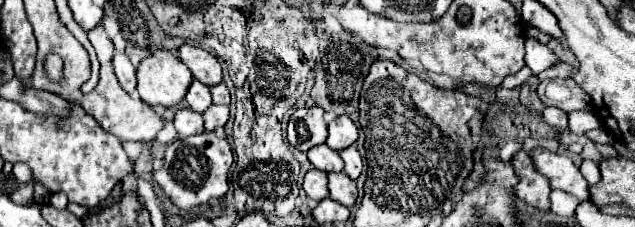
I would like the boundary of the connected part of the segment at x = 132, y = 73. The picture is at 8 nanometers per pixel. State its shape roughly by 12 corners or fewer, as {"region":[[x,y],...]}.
{"region":[[124,52],[114,54],[120,86],[132,96],[136,68]]}

